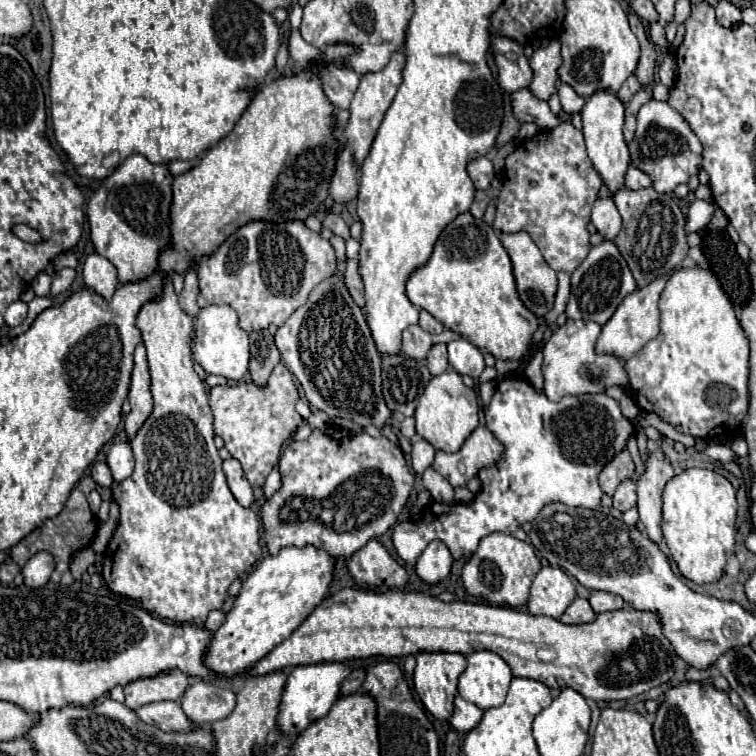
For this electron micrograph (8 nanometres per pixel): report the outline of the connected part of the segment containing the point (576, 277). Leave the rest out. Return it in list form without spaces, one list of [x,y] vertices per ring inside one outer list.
[[[602,241],[600,245],[592,247],[588,257],[576,267],[572,273],[572,287],[570,287],[570,299],[566,305],[568,319],[590,319],[598,325],[604,325],[616,311],[616,307],[622,303],[626,295],[630,295],[636,289],[634,277],[620,255],[614,241]]]

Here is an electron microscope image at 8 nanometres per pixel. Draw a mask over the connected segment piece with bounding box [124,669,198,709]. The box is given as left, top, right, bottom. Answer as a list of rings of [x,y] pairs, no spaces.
[[[168,669],[154,677],[134,679],[124,685],[126,705],[132,709],[138,709],[142,705],[156,703],[156,701],[166,701],[166,699],[178,701],[192,681],[198,681],[198,679],[188,677],[180,669]]]

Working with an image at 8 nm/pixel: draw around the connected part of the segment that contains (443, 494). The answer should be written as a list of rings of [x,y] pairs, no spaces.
[[[428,467],[422,475],[422,483],[424,487],[430,491],[430,495],[434,497],[434,501],[438,503],[454,503],[454,489],[450,487],[450,483],[432,467]]]

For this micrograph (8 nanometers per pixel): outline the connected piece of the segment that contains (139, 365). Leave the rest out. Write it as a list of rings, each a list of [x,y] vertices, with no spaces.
[[[138,343],[136,353],[134,353],[134,369],[132,369],[132,383],[130,383],[128,401],[132,405],[132,413],[126,417],[126,433],[128,433],[128,439],[132,439],[152,411],[150,373],[148,373],[144,343]]]

